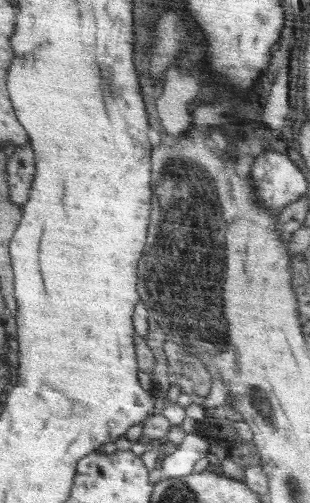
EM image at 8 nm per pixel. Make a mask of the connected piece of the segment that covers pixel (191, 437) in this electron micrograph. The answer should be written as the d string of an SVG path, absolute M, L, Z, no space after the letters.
M187 432L185 439L178 445L176 451L168 456L162 456L156 462L165 478L180 478L193 472L193 466L209 452L209 439L202 432Z

